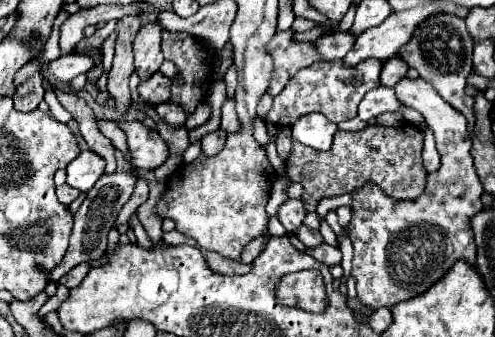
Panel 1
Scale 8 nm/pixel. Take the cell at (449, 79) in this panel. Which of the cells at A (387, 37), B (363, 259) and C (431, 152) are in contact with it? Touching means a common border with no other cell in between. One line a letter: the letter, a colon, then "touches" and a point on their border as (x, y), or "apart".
A: touches (416, 27)
B: touches (449, 104)
C: apart

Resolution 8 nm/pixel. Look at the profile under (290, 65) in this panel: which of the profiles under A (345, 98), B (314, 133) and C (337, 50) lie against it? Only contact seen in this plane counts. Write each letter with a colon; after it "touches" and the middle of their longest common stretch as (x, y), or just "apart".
A: touches (294, 74)
B: apart
C: touches (318, 51)

